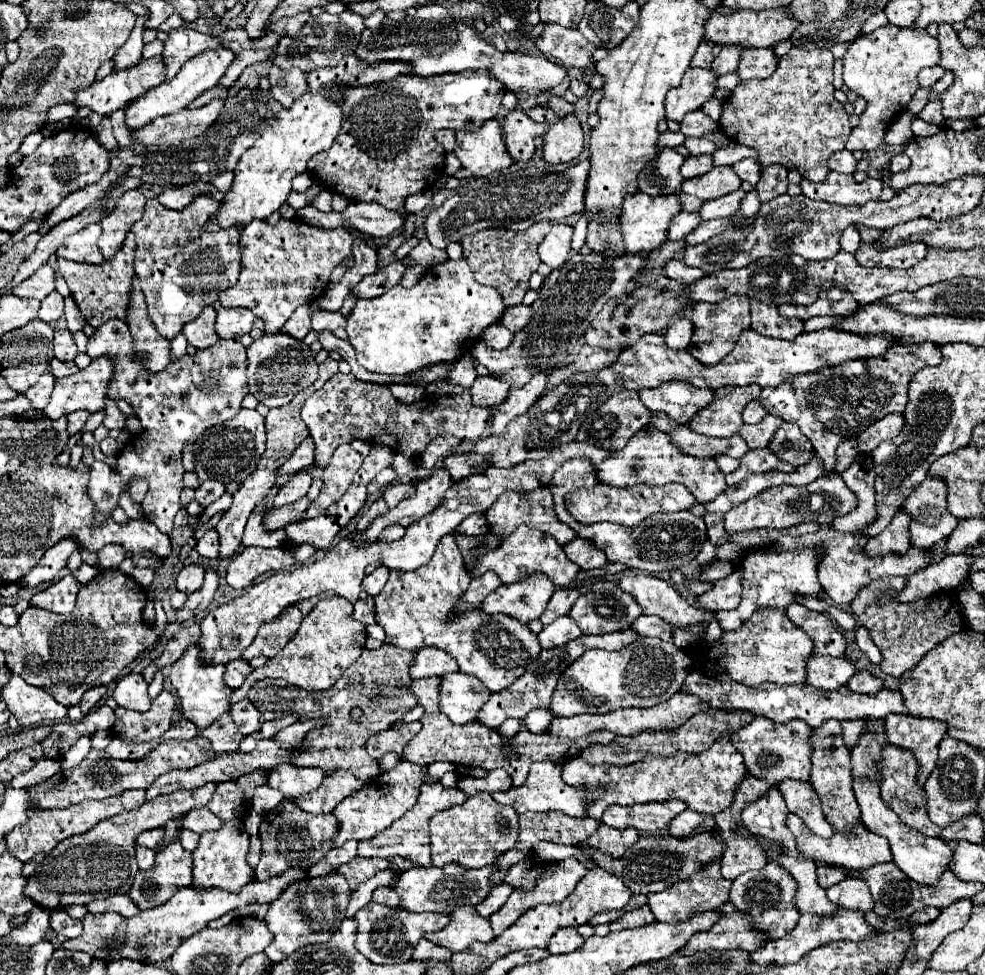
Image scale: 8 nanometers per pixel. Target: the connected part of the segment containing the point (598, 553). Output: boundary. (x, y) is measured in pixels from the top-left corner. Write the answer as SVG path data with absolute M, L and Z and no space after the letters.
M575 537L573 543L565 545L563 549L569 555L569 559L573 559L573 563L577 563L581 569L605 567L609 563L605 551L601 551L599 547L595 547L593 543L589 543L589 539Z

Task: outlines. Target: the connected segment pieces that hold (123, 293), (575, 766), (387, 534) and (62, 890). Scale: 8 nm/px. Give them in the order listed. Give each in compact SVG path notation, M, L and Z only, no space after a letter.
M129 231L123 247L109 261L103 261L99 265L89 265L89 263L59 259L59 271L61 271L63 279L67 281L71 295L77 301L77 307L81 309L81 313L89 325L101 327L103 323L107 323L111 319L127 321L129 299L131 299L131 289L133 289L133 279L135 279L133 253L135 253L135 235Z
M721 735L711 749L703 753L675 753L669 757L663 755L645 755L645 759L631 763L627 767L619 765L591 765L579 757L573 757L563 763L563 779L573 783L575 787L581 785L605 785L605 795L597 799L597 803L589 803L587 817L601 819L601 813L607 805L635 805L635 803L649 803L649 801L667 801L667 799L681 799L687 803L689 809L697 813L719 813L729 807L733 799L733 791L745 777L745 765L741 753L733 747L729 735Z
M389 525L385 527L385 531L381 533L381 541L397 541L405 535L405 527L401 525Z
M207 783L189 791L175 791L161 795L155 801L143 803L141 807L103 819L93 829L73 835L61 841L45 859L35 867L35 873L29 877L25 895L35 899L37 905L45 909L57 909L67 905L89 905L97 899L107 899L109 895L123 895L129 891L137 867L135 861L135 839L145 829L165 827L175 817L205 807L213 797L217 783Z

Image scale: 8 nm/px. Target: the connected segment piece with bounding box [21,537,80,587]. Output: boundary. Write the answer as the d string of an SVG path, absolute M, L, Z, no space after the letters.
M74 538L61 539L57 545L53 545L51 549L45 551L45 555L37 563L37 567L33 567L33 571L29 571L29 575L21 579L21 585L35 587L39 583L51 581L53 577L57 577L59 569L66 567L69 557L76 550L80 550L80 547Z

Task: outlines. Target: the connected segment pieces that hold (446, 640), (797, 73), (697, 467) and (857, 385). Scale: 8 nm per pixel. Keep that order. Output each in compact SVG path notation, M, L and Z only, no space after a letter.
M445 535L425 567L415 571L391 571L387 585L375 597L377 623L387 633L385 643L393 643L403 649L421 649L425 645L443 649L457 659L461 671L481 679L491 693L499 693L527 671L541 653L541 645L537 643L537 635L509 615L469 611L469 615L461 615L461 619L453 619L453 623L449 623L449 611L461 597L461 591L469 585L469 579L471 577L465 571L465 563L453 535Z
M791 47L791 51L779 59L771 77L765 81L741 81L731 91L723 101L719 125L729 139L755 147L763 167L781 163L787 169L797 167L811 181L823 181L829 171L829 155L845 149L845 141L853 129L833 91L833 53L819 47Z
M643 427L629 439L623 449L611 451L609 459L597 467L597 479L601 483L609 483L615 487L631 487L631 485L667 485L667 483L683 483L699 503L713 501L719 493L727 489L725 473L719 471L715 459L701 459L683 453L667 433L657 431L655 427Z
M935 343L895 345L881 357L853 359L837 367L825 367L817 375L797 375L781 387L761 391L759 403L767 413L797 421L801 431L811 439L815 453L825 463L825 473L835 465L835 449L841 441L857 437L869 423L883 419L887 413L903 413L907 405L907 391L911 377L929 365L939 365L942 354Z

